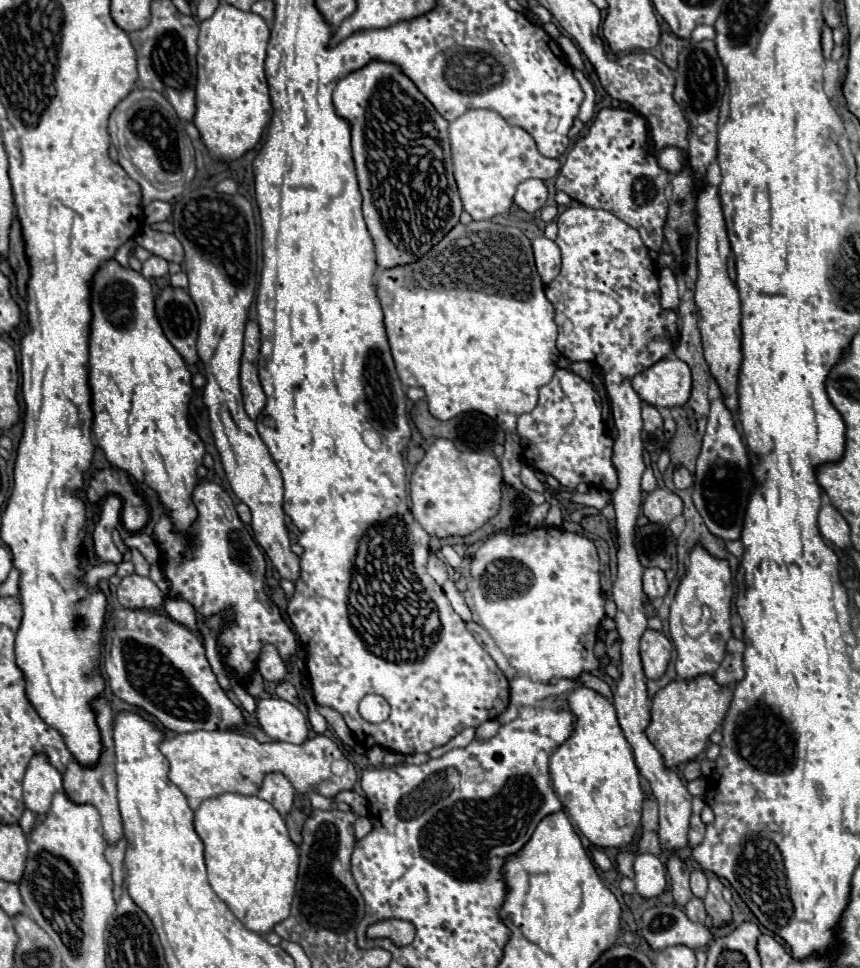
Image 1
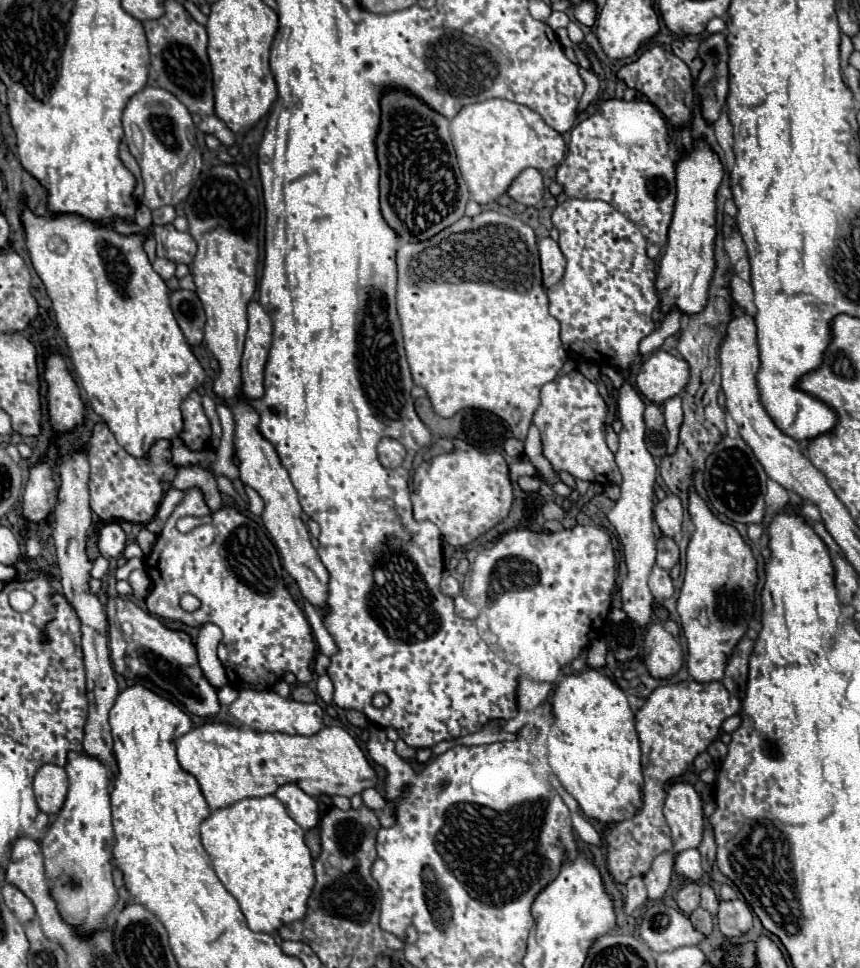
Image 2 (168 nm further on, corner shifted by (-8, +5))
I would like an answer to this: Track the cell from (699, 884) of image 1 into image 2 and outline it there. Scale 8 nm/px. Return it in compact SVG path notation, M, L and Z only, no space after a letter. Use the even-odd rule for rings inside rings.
M702 885L702 907L704 907L712 917L716 917L718 897L716 897L716 893L712 891L710 885Z

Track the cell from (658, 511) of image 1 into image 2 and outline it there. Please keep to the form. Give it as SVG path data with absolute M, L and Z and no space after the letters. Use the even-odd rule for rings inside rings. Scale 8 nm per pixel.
M668 495L666 499L654 505L654 519L666 537L674 537L682 527L682 503L676 495Z

